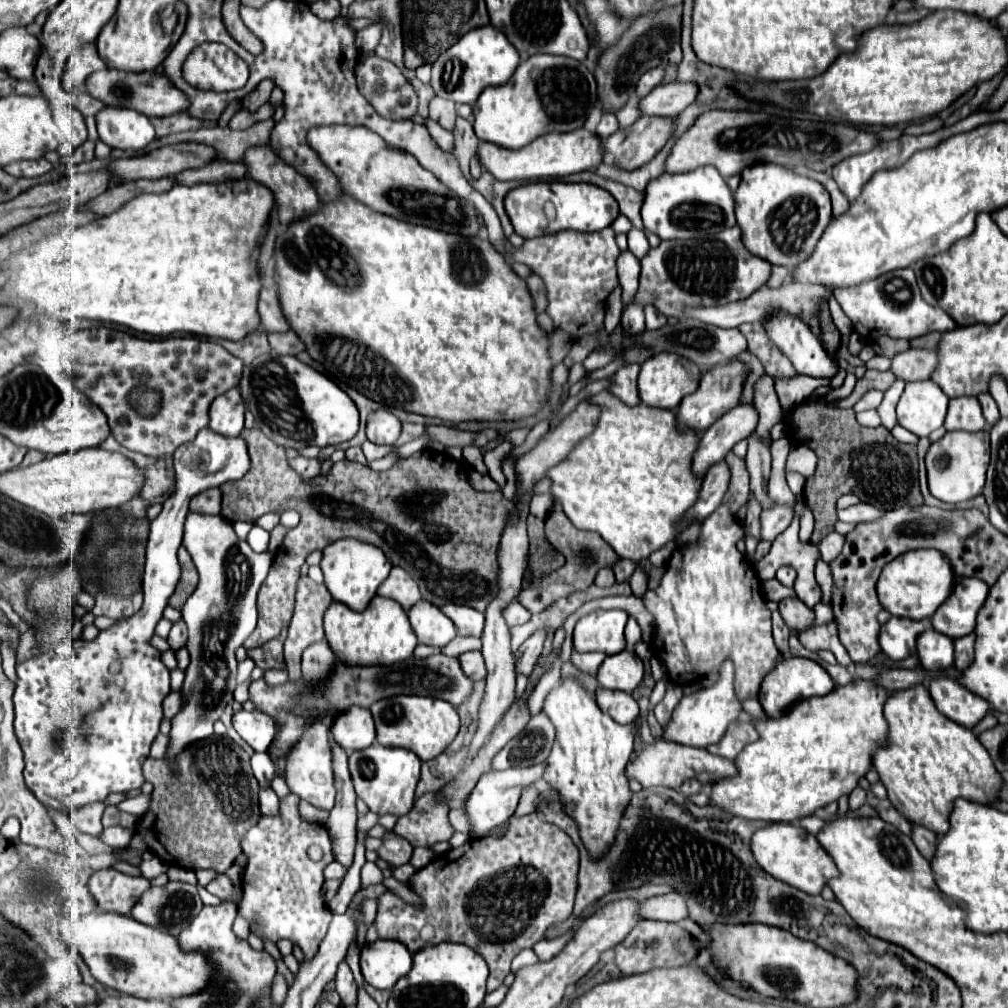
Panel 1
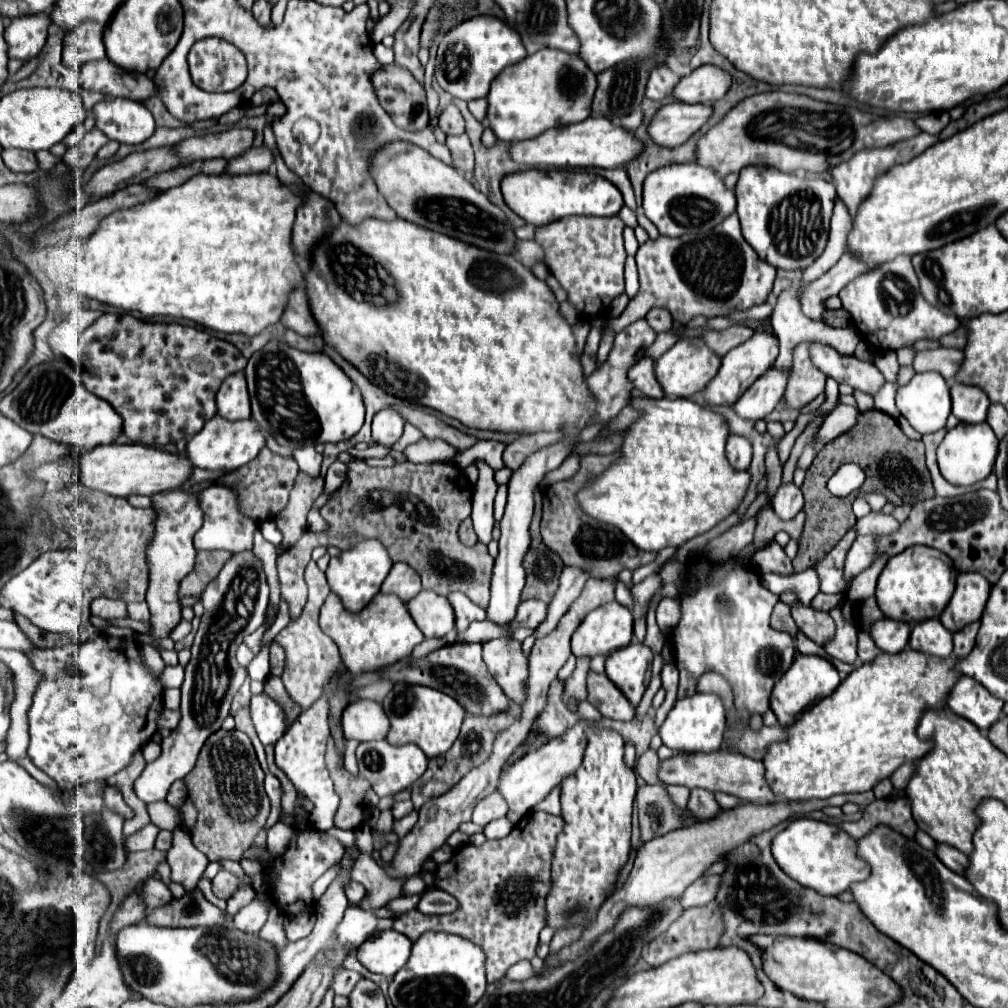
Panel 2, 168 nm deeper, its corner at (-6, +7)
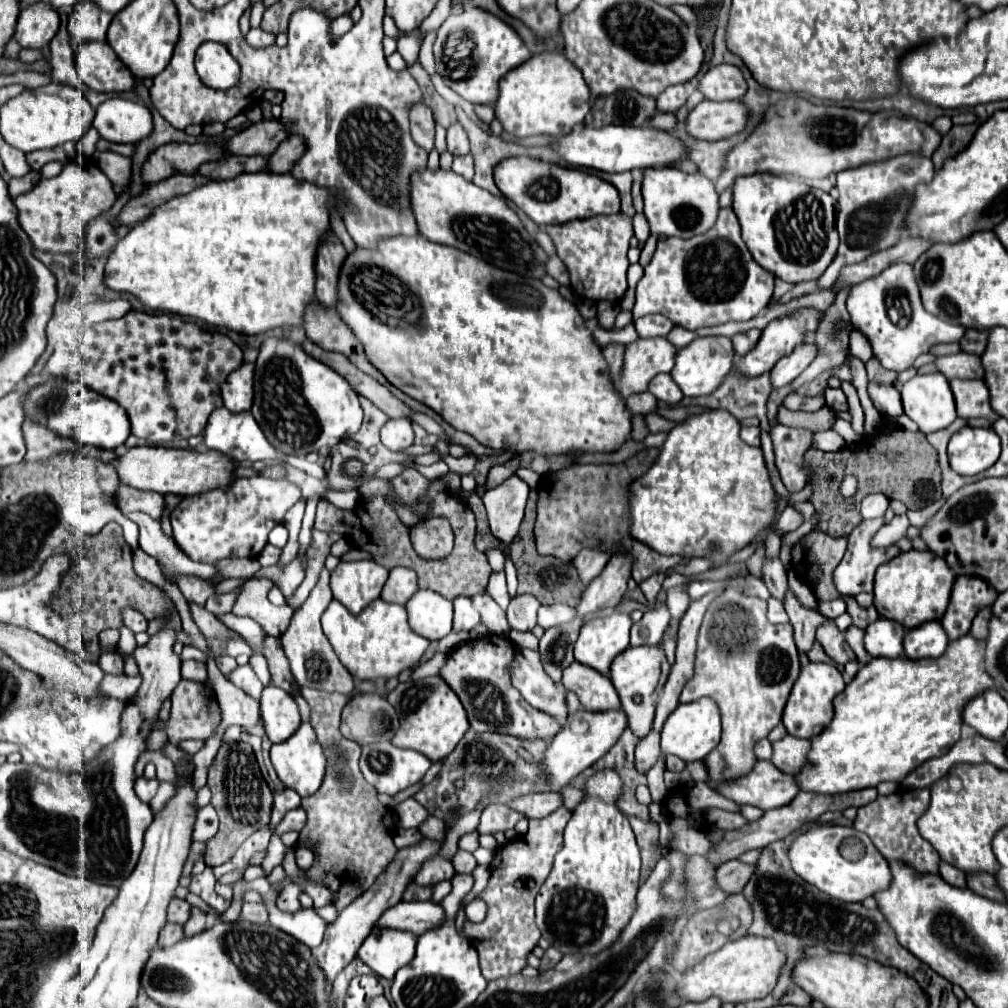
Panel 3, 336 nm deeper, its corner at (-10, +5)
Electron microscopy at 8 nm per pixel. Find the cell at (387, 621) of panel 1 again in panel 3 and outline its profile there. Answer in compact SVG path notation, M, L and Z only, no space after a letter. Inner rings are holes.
M380 598L368 604L360 614L350 614L338 600L332 600L322 614L322 630L340 662L344 662L348 672L360 680L394 678L402 670L414 666L430 646L430 640L418 636L410 628L404 606L388 604Z

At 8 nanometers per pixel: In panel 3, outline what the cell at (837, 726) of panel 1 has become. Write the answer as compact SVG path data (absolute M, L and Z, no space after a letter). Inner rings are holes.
M970 634L952 640L948 652L940 658L910 660L900 658L872 658L860 668L856 678L834 698L834 718L830 726L812 738L808 764L796 774L802 790L816 794L842 794L878 786L884 780L902 782L914 768L930 758L946 754L958 740L962 728L962 710L968 700L980 696L984 690L994 688L994 682L984 666L986 640L972 638Z

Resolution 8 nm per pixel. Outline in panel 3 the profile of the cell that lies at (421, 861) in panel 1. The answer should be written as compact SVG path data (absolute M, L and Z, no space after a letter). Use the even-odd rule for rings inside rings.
M494 804L494 806L484 808L482 818L480 818L478 832L482 832L482 834L506 832L506 830L514 828L520 818L524 818L522 812L518 812L518 810L514 810L514 808L508 808L508 806L504 806L504 804Z

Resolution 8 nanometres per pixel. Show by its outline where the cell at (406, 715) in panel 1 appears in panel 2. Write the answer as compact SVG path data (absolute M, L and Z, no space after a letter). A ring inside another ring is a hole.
M396 684L386 694L382 706L390 718L390 732L386 740L394 746L416 744L428 758L444 754L454 744L464 720L464 708L454 698L426 686Z

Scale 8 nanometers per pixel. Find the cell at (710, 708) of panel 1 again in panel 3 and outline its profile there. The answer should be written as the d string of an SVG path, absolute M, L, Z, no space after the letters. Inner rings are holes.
M700 698L690 704L680 704L664 722L662 728L662 752L674 754L684 762L702 760L710 754L720 740L720 712L710 698Z

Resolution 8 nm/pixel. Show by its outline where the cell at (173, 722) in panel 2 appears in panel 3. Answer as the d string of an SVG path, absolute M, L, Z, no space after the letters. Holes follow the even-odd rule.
M180 682L172 692L170 720L164 724L172 744L188 738L210 738L220 726L220 704L216 698L216 714L208 702L208 686L202 682Z

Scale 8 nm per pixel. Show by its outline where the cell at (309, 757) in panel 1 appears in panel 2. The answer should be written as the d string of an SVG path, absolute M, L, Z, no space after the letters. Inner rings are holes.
M324 698L316 700L308 710L304 710L294 724L284 732L284 736L276 742L276 764L284 774L290 778L290 782L296 786L298 792L306 794L306 798L314 804L314 810L310 814L310 824L314 824L318 830L330 830L334 828L334 814L338 810L340 798L334 790L324 754L326 754L326 744L328 744L328 704Z

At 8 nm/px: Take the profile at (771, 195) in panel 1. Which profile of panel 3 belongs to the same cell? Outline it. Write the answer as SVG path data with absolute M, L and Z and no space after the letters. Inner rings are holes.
M768 172L736 178L732 190L732 210L742 226L742 240L764 270L790 284L818 280L824 274L838 250L836 200L830 194Z

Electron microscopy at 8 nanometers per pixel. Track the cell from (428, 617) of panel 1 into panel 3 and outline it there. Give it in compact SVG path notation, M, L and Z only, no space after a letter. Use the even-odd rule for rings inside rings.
M418 590L406 610L412 630L428 640L440 640L452 632L452 602L434 590Z

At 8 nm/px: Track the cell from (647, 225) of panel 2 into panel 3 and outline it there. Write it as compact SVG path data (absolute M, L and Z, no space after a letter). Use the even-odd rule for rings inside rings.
M636 214L634 216L634 236L638 238L638 242L646 242L650 236L650 226L644 214Z

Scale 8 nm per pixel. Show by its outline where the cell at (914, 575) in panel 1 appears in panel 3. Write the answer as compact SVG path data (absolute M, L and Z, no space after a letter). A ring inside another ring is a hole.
M920 550L902 552L876 570L874 606L880 616L900 622L908 630L930 620L940 620L946 612L954 578L956 574L950 570L944 558Z

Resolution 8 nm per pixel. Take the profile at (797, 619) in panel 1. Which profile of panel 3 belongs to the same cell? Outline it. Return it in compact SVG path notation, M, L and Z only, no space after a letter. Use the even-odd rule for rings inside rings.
M832 620L824 622L818 630L816 630L816 640L824 646L824 652L836 662L836 664L846 664L850 660L856 660L852 648L848 646L844 634L836 628L836 624Z

